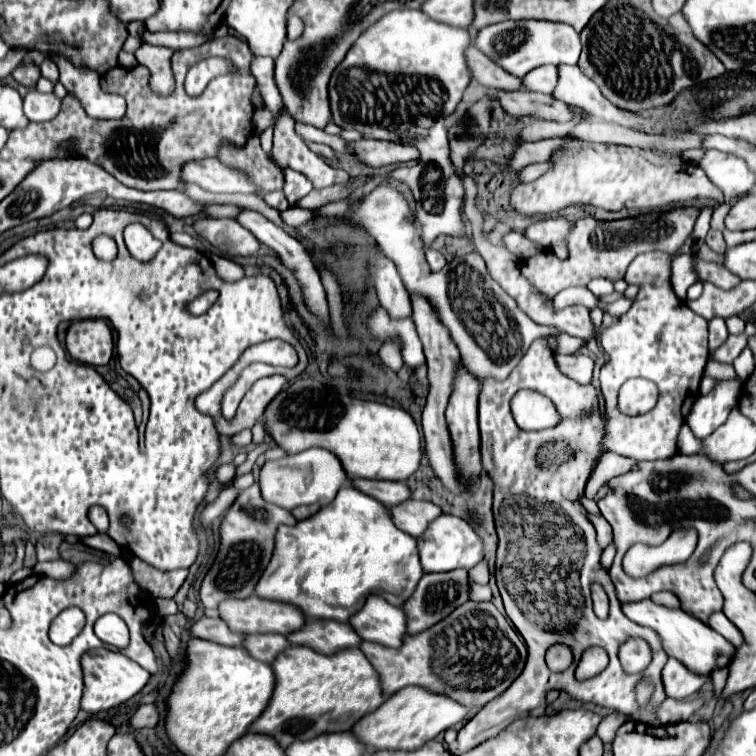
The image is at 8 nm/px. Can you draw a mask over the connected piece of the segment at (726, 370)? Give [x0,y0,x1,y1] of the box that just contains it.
[704,361,736,381]

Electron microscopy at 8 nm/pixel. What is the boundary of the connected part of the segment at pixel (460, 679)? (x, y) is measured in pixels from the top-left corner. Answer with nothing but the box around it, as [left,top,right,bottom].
[360,599,526,709]

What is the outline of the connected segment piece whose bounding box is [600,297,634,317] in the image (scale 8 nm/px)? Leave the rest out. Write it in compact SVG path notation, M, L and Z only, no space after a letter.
M618 297L618 299L616 299L614 303L610 303L610 305L600 303L600 307L602 307L604 311L612 313L614 317L620 317L620 315L624 315L624 313L632 307L632 303L634 303L634 299L628 299L628 297Z

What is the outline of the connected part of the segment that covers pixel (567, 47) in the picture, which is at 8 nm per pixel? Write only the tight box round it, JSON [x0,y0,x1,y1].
[476,19,580,77]

